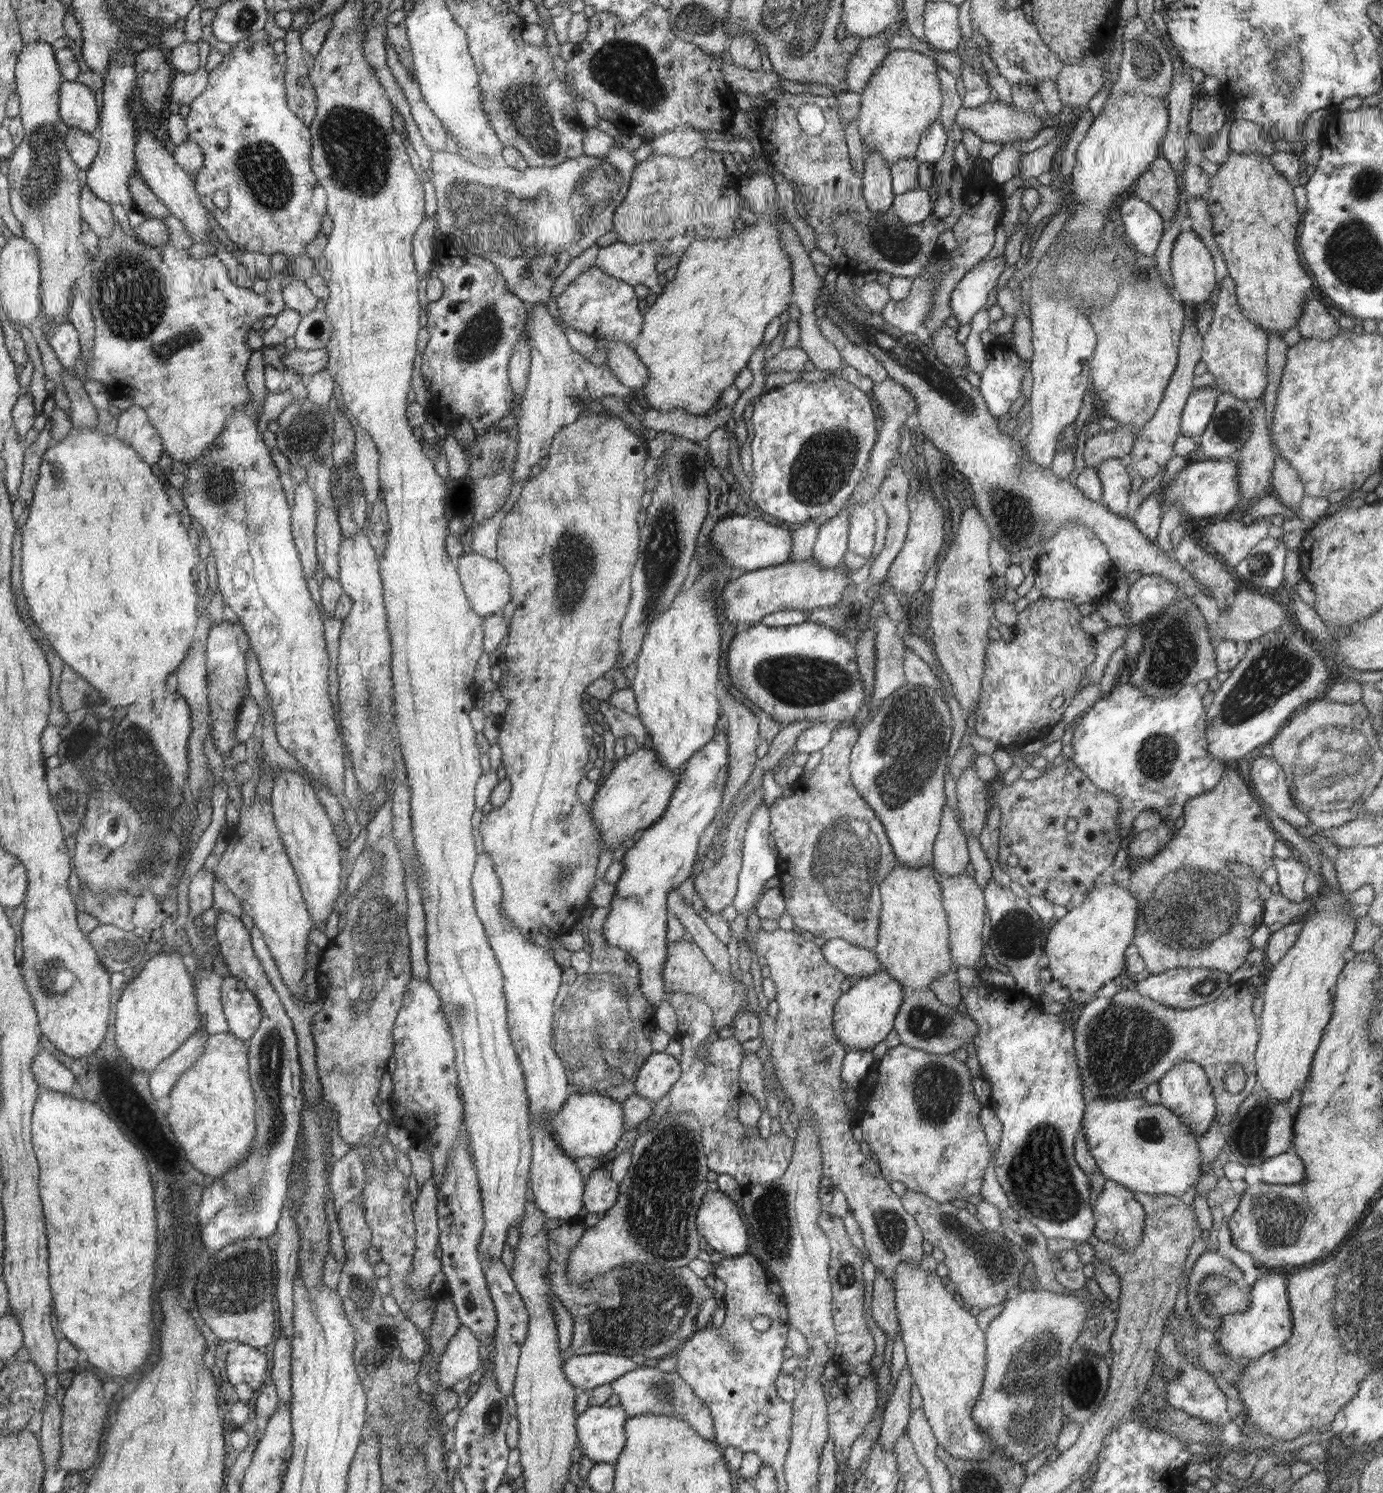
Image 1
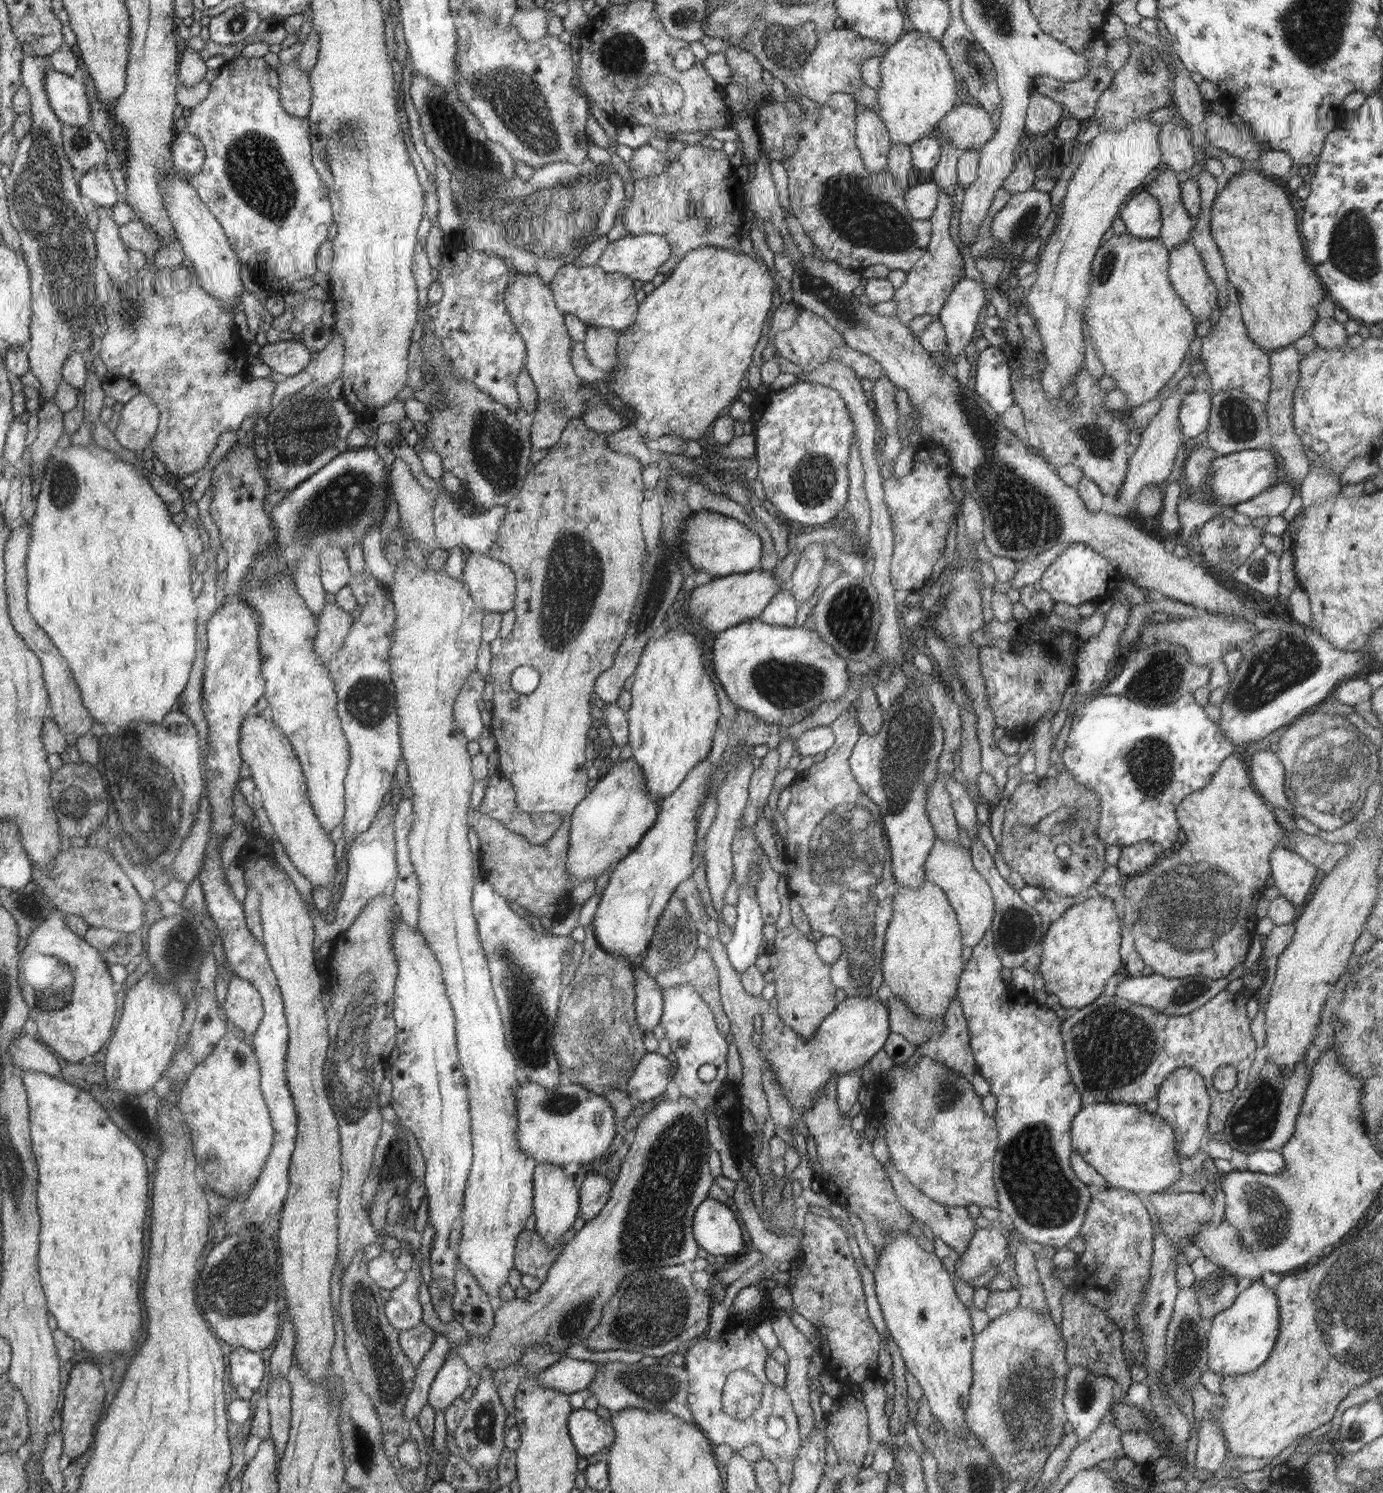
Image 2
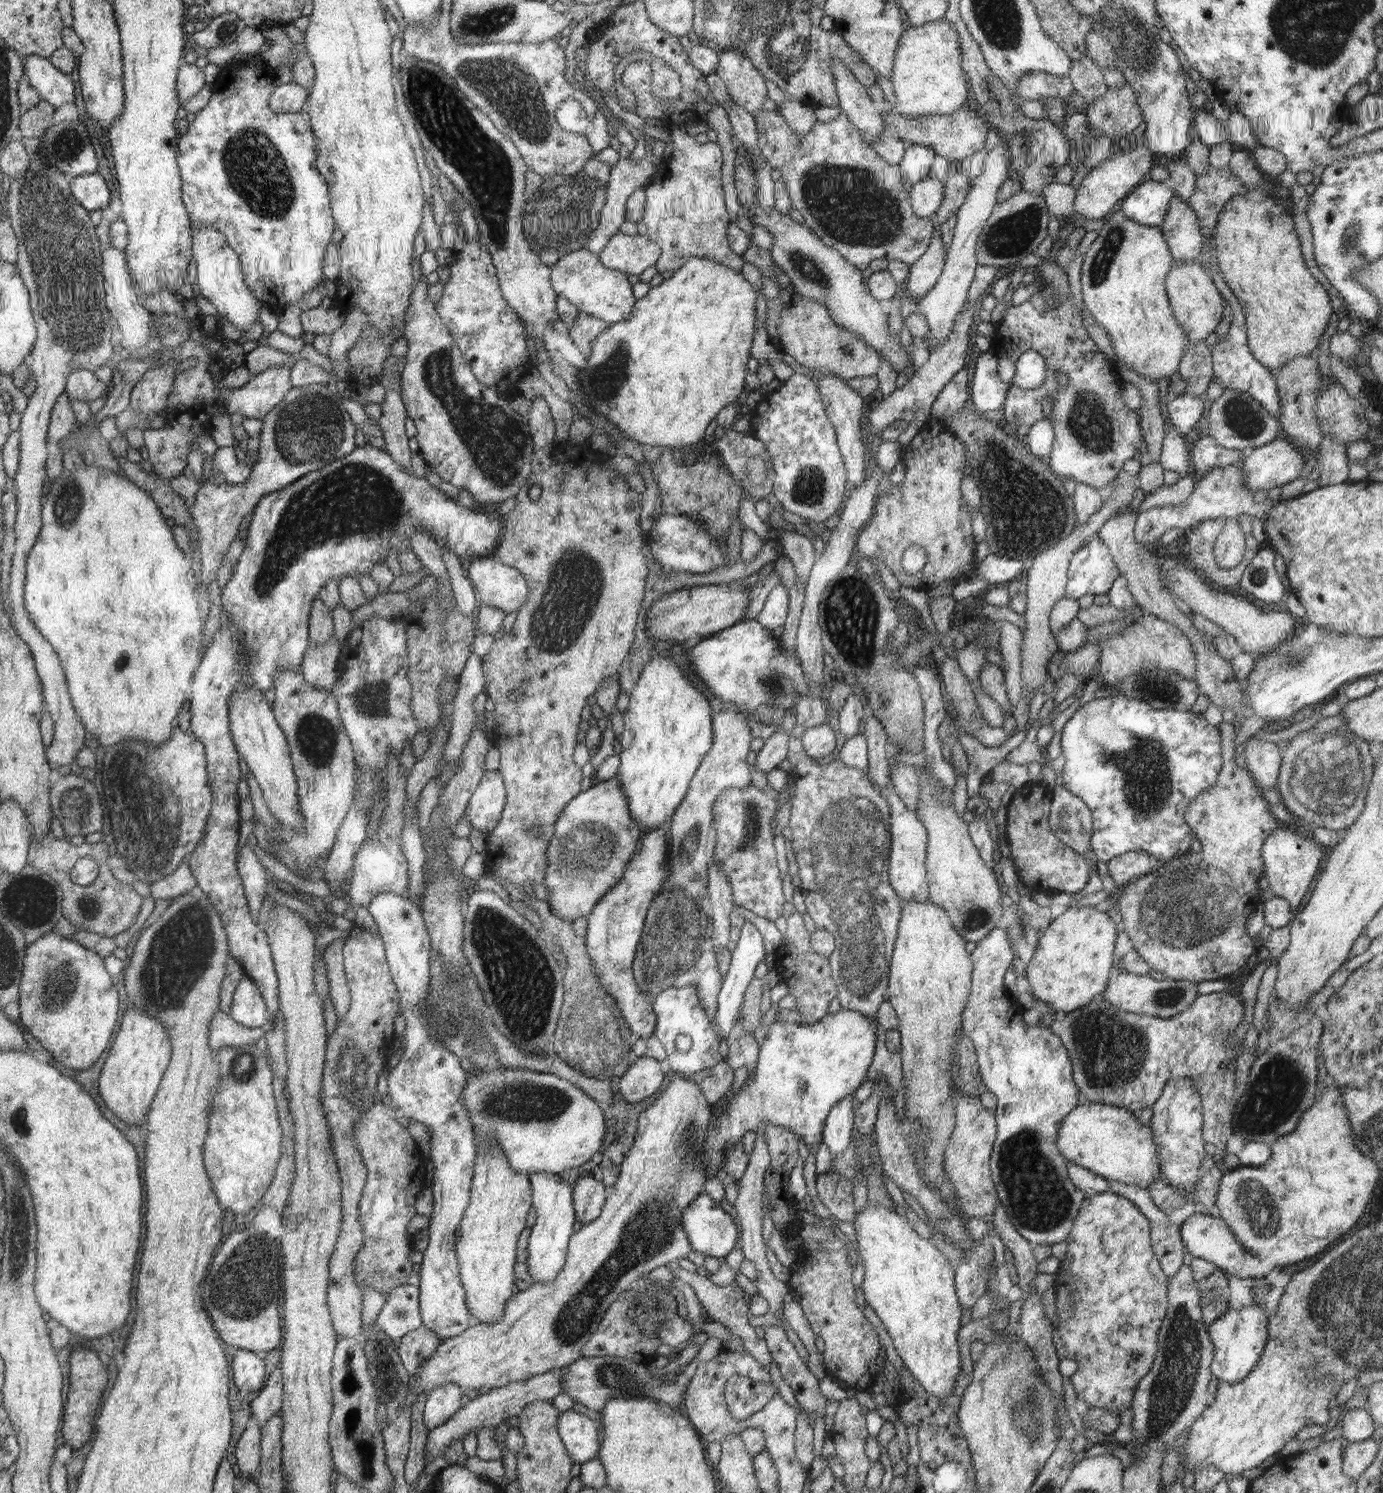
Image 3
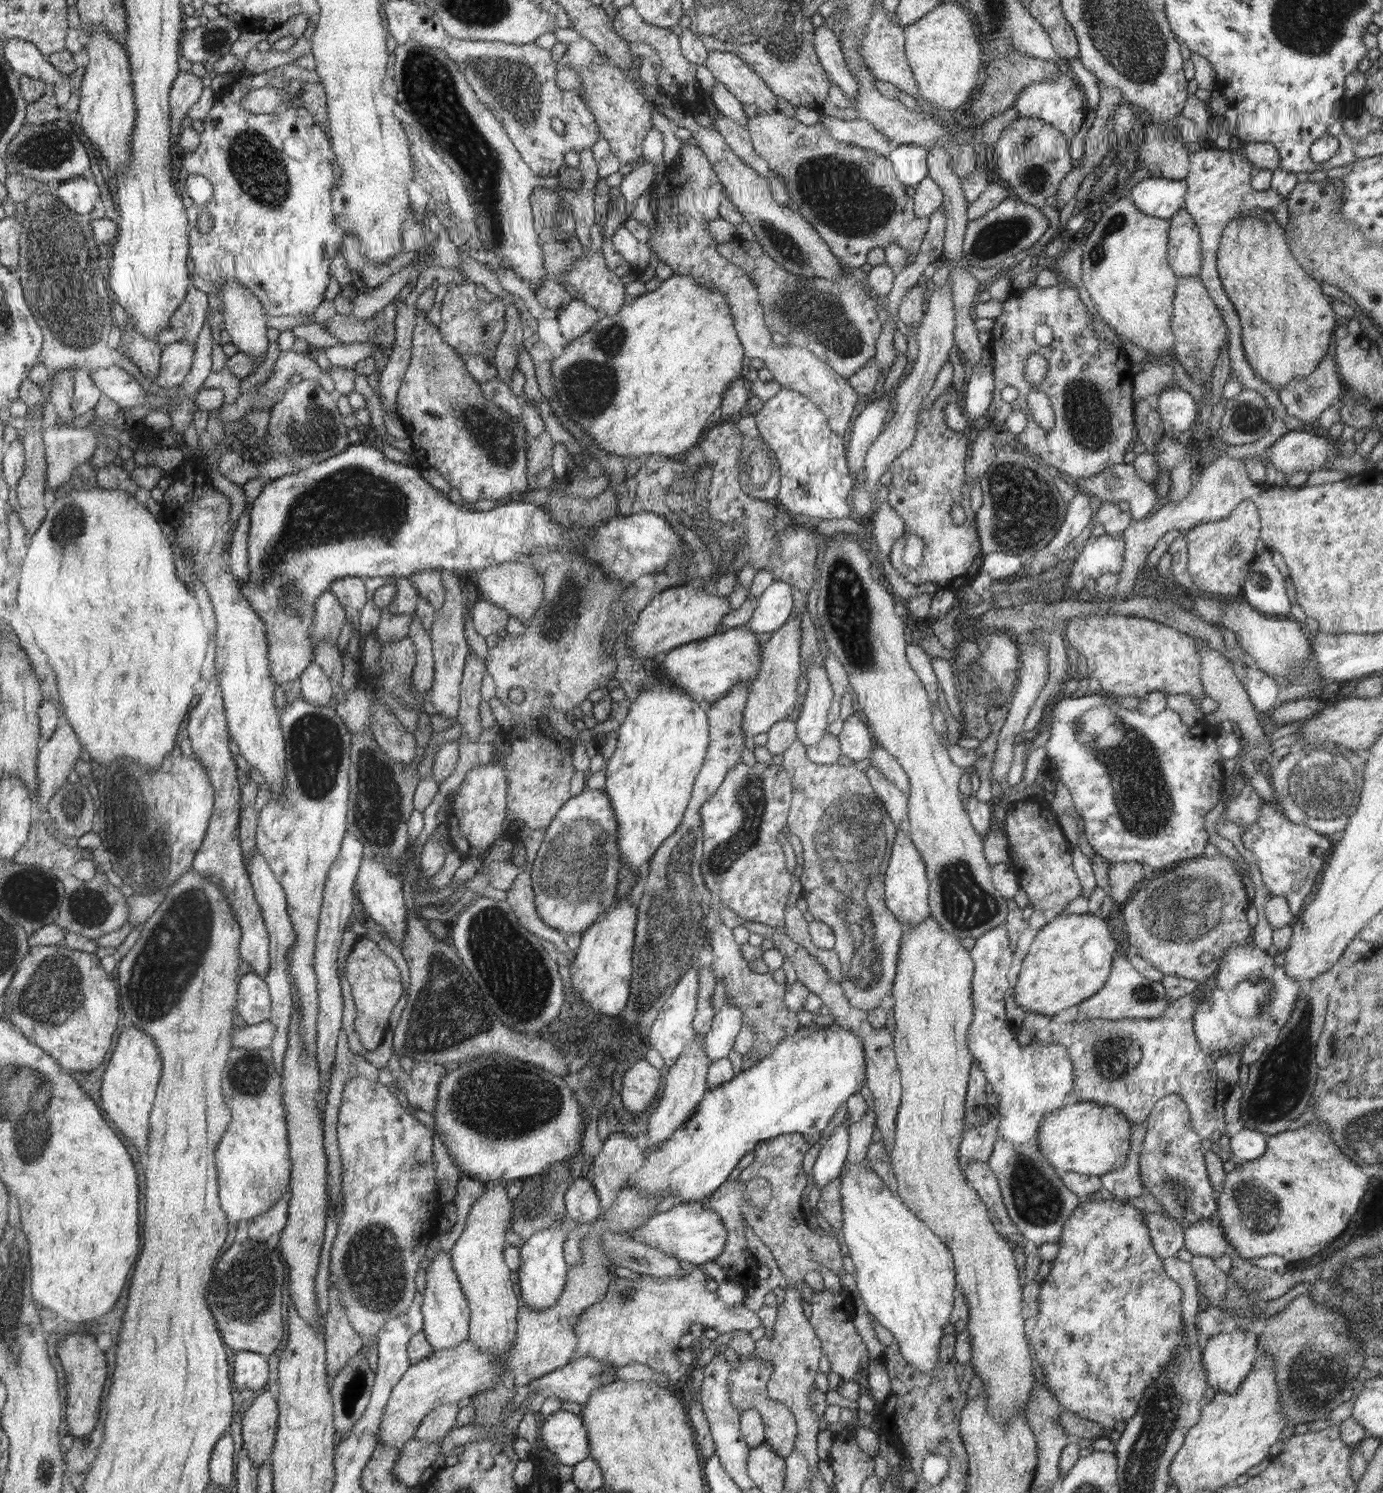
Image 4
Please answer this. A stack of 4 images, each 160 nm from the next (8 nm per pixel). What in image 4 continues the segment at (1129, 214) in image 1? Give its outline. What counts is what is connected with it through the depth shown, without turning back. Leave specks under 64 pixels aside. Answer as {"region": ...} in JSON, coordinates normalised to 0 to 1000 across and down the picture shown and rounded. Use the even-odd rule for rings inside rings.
{"region":[[[830,119],[818,125],[816,131],[827,143],[846,147],[856,139],[858,126],[857,121]]]}

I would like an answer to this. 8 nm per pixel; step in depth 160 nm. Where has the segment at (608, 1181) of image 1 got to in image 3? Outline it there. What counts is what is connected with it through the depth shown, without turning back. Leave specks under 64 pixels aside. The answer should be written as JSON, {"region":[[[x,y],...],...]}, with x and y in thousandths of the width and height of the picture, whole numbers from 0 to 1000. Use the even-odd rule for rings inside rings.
{"region":[[[427,788],[419,788],[415,793],[414,804],[417,810],[418,817],[424,820],[431,817],[437,810],[440,797],[436,791]]]}

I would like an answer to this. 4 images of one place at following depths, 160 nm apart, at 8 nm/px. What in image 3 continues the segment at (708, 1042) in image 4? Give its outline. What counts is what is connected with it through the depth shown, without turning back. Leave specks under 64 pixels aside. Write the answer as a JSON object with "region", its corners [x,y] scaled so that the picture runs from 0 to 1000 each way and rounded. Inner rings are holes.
{"region":[[[542,616],[539,617],[535,623],[535,630],[532,630],[533,634],[529,638],[528,648],[518,667],[518,676],[515,687],[521,696],[525,695],[531,687],[533,679],[538,672],[539,662],[546,654],[545,650],[554,639],[551,625]]]}

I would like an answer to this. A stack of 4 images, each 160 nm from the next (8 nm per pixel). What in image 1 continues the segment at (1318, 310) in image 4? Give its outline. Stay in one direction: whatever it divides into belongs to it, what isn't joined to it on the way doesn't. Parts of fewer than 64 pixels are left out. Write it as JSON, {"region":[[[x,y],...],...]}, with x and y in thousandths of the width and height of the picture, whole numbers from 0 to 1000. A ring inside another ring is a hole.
{"region":[[[890,100],[887,109],[882,111],[881,117],[876,119],[876,121],[878,125],[875,127],[873,139],[876,144],[878,161],[881,163],[889,184],[893,189],[898,210],[905,217],[913,220],[917,224],[927,226],[930,221],[938,218],[945,199],[952,197],[951,188],[940,177],[940,171],[937,167],[941,143],[936,135],[937,123],[924,116],[918,109],[918,106],[910,102],[895,104]]]}

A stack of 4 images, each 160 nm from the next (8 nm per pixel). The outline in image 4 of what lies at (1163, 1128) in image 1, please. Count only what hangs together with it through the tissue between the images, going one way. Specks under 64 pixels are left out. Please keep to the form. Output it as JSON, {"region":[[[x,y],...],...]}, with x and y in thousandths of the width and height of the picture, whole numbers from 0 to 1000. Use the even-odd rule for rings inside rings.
{"region":[[[792,738],[769,740],[753,750],[751,757],[751,768],[753,774],[764,784],[779,785],[785,788],[797,788],[810,782],[816,772],[817,758],[816,752],[808,742]]]}

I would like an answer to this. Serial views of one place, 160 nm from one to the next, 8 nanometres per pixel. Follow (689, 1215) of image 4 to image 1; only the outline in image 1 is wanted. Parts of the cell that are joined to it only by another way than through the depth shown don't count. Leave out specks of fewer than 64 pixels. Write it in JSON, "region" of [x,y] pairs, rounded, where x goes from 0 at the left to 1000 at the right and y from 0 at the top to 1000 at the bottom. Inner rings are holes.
{"region":[[[521,797],[510,799],[505,811],[504,823],[513,837],[523,842],[539,840],[541,824],[537,818],[535,809]]]}

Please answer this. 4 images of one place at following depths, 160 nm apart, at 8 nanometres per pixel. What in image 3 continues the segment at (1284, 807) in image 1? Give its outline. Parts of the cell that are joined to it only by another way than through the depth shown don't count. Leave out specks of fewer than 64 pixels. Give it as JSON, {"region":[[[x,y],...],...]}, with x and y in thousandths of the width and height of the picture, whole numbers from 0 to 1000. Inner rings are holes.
{"region":[[[907,492],[902,494],[899,502],[901,515],[904,516],[910,526],[923,528],[926,514],[926,504],[921,497],[910,495]]]}

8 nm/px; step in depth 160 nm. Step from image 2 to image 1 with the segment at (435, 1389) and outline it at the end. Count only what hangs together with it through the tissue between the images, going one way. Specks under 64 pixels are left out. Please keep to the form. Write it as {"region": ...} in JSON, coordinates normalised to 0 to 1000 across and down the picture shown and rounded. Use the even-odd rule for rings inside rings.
{"region":[[[334,887],[322,901],[322,904],[319,907],[316,914],[319,928],[321,930],[327,930],[346,918],[349,914],[346,908],[347,902],[348,896]]]}

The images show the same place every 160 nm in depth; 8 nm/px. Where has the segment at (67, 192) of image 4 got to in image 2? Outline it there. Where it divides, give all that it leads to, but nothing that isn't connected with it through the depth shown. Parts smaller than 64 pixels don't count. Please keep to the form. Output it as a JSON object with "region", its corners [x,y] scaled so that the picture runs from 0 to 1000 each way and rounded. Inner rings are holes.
{"region":[[[77,113],[67,113],[64,117],[58,118],[59,129],[66,137],[80,139],[85,135],[84,123]]]}

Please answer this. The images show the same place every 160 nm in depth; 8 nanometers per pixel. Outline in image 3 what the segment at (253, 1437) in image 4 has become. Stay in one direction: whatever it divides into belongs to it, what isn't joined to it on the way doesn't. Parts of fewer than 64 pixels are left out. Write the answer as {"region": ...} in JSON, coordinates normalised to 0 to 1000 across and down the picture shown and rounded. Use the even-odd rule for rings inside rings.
{"region":[[[201,914],[192,928],[187,932],[187,935],[181,939],[182,951],[186,952],[189,956],[203,944],[205,931],[203,923],[204,918]]]}

